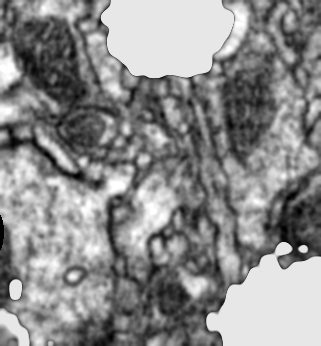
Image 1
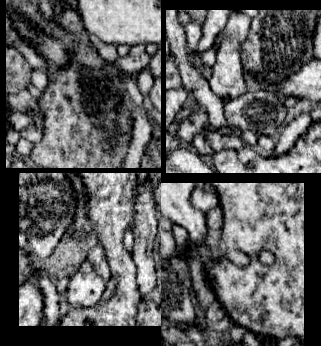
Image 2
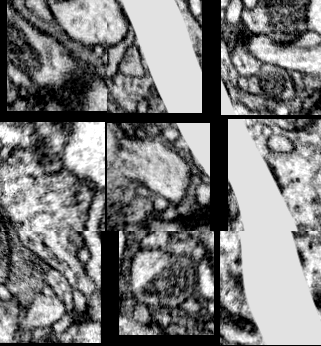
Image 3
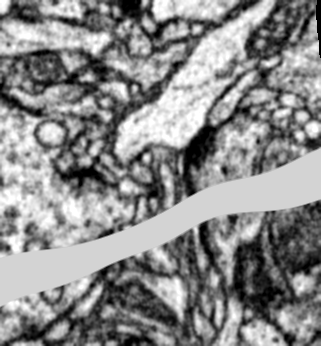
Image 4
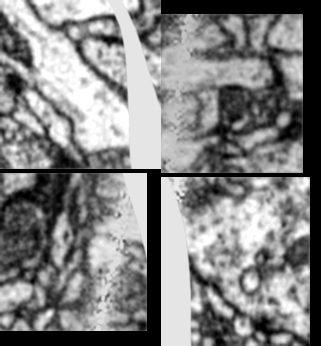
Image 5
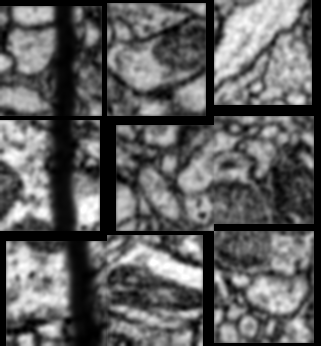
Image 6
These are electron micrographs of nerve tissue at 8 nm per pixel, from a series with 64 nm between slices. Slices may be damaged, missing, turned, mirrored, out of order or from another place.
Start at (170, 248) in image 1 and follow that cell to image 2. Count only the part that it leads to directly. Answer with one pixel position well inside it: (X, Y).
(161, 243)

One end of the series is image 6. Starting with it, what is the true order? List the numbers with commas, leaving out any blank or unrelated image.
6, 5, 4, 3, 2, 1

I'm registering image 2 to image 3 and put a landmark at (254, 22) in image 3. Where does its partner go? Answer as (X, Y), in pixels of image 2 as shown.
(245, 49)

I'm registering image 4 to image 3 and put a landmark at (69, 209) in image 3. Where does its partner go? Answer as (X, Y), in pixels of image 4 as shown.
(197, 170)

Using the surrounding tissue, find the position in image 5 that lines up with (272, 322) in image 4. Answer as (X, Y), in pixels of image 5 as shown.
(3, 283)

